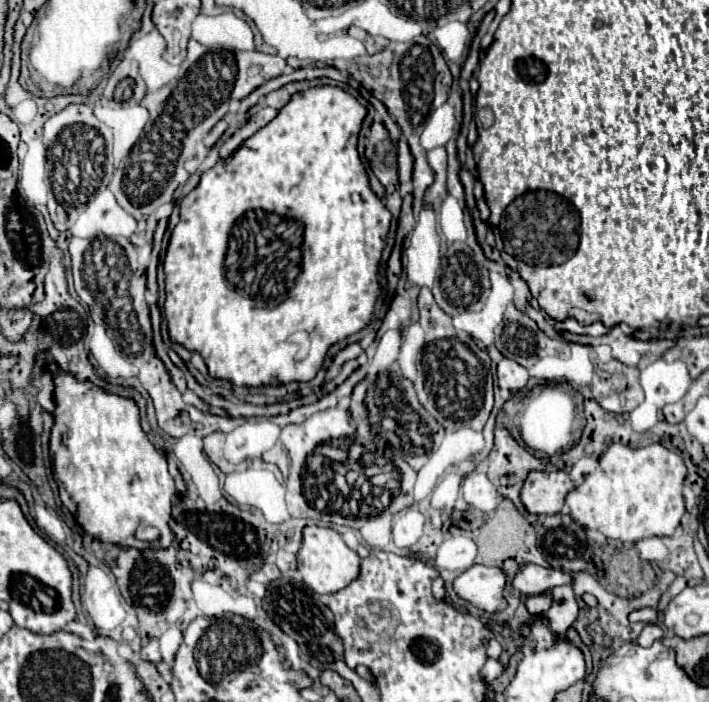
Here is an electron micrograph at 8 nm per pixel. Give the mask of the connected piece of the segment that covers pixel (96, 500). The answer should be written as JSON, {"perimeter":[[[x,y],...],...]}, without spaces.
{"perimeter":[[[59,372],[57,380],[55,380],[55,404],[57,404],[55,414],[53,414],[55,424],[53,424],[53,430],[51,430],[51,454],[53,454],[53,466],[55,466],[55,480],[59,482],[63,504],[75,516],[75,520],[81,524],[81,528],[91,538],[101,540],[101,542],[111,542],[111,544],[117,544],[117,546],[129,546],[129,548],[137,548],[137,550],[143,550],[143,548],[149,548],[149,546],[153,548],[157,544],[161,544],[161,548],[169,546],[173,542],[173,530],[169,530],[169,520],[171,520],[171,502],[173,502],[173,496],[177,494],[175,480],[167,470],[165,456],[161,456],[155,450],[155,446],[149,442],[147,434],[141,430],[141,418],[139,418],[137,404],[133,400],[129,400],[129,398],[107,394],[105,390],[97,388],[91,382],[79,382],[77,378],[73,378],[67,372]]]}

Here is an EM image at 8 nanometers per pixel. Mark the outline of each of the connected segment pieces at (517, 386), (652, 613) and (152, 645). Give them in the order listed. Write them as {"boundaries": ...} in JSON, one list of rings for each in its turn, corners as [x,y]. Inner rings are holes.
{"boundaries":[[[[503,358],[497,364],[497,384],[499,384],[499,388],[505,388],[509,392],[519,392],[521,388],[525,388],[527,380],[529,380],[527,370],[523,366],[519,366],[517,362]]],[[[643,608],[643,610],[635,610],[635,612],[631,612],[629,618],[647,620],[647,622],[657,622],[657,620],[659,620],[659,612],[657,612],[655,608]]],[[[151,640],[149,644],[143,646],[141,650],[141,658],[147,660],[147,662],[153,662],[153,664],[159,664],[161,662],[161,652],[159,652],[159,640]]]]}

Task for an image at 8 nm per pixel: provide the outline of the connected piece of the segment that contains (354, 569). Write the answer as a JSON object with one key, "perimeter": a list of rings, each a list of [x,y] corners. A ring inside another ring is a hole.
{"perimeter":[[[307,526],[303,530],[303,548],[297,554],[299,572],[303,576],[303,582],[317,594],[335,594],[337,590],[343,590],[353,582],[359,574],[361,558],[355,550],[351,550],[343,538],[333,528],[321,528],[321,526]]]}

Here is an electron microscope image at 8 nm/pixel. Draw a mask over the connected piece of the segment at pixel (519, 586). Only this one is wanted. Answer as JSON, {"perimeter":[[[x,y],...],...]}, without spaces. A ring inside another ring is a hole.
{"perimeter":[[[535,564],[519,568],[519,572],[513,580],[513,588],[525,596],[545,594],[545,592],[553,590],[555,586],[563,586],[563,584],[573,584],[573,578],[561,570],[543,568],[543,566],[535,566]]]}

